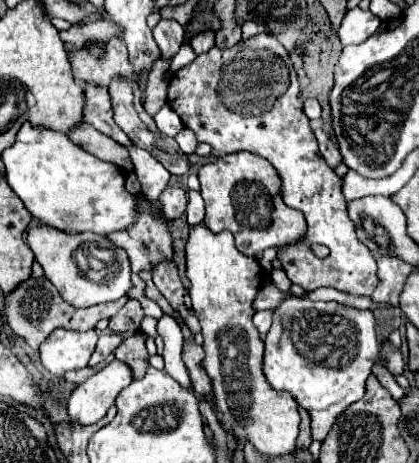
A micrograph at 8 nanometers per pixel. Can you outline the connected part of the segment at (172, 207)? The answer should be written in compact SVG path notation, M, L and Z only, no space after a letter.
M167 187L161 197L159 197L159 203L161 203L161 211L167 219L177 219L185 213L185 207L187 207L187 193L185 189L181 187Z

